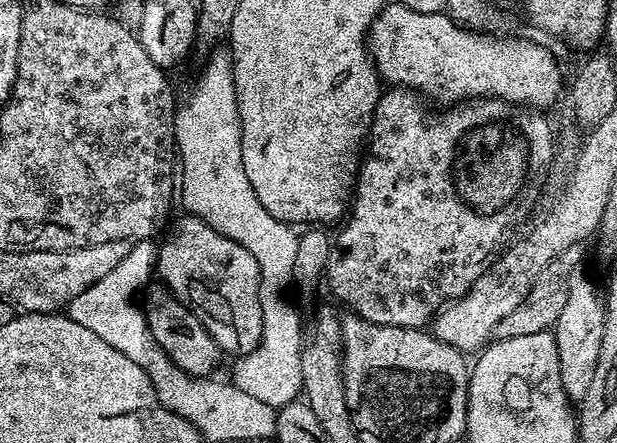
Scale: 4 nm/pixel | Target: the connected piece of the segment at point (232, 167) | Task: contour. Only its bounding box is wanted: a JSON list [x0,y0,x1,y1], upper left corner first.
[176,48,306,408]

